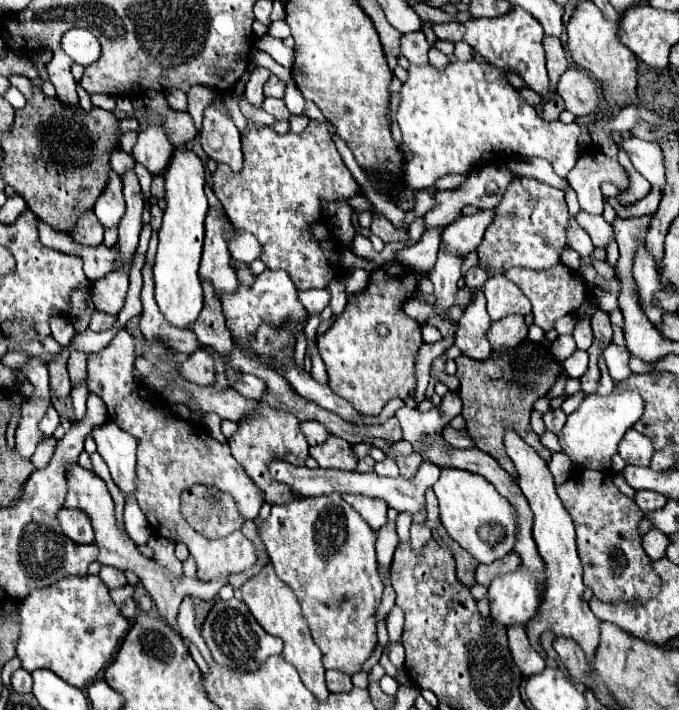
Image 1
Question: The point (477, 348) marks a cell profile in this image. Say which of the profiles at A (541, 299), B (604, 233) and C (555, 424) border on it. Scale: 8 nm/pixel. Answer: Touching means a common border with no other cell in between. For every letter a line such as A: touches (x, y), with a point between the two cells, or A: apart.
A: apart
B: apart
C: apart

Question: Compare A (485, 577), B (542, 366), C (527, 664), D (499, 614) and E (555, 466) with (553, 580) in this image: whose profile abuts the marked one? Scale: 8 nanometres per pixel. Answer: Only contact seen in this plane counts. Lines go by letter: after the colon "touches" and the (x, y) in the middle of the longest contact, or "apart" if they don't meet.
A: apart
B: touches (525, 442)
C: touches (530, 641)
D: touches (536, 611)
E: touches (550, 473)

